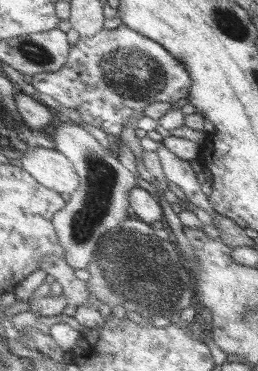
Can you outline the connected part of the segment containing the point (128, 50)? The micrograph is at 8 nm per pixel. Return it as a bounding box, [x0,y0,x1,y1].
[30,23,192,139]

